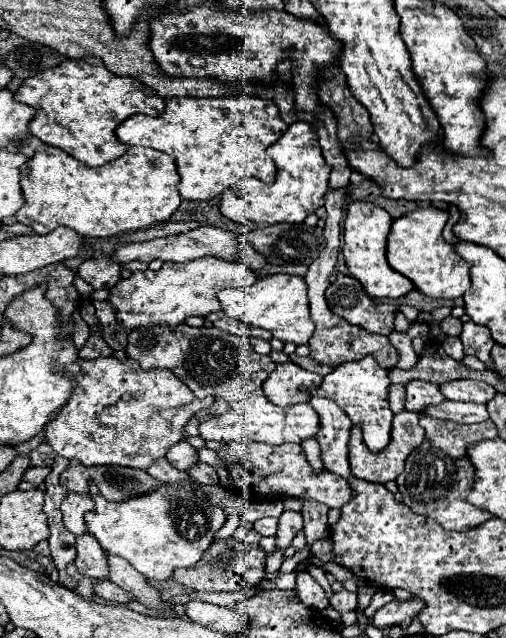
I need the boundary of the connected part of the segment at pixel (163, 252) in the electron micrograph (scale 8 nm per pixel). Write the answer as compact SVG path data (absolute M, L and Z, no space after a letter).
M200 226L194 230L188 230L184 234L174 234L174 236L164 236L164 238L156 238L150 242L136 242L136 244L120 244L112 256L114 262L130 262L130 260L140 260L140 262L152 262L156 258L160 260L172 260L172 262L190 262L202 256L214 256L214 258L222 258L222 260L240 260L238 258L238 236L228 232L228 230L220 230L214 226Z

